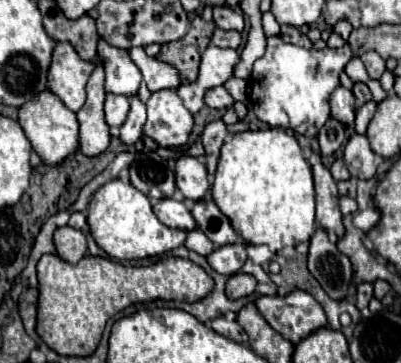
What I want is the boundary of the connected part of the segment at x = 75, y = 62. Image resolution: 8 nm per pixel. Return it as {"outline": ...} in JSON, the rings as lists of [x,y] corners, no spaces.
{"outline":[[[57,43],[53,51],[53,61],[49,67],[49,89],[71,109],[79,111],[85,103],[85,85],[91,71],[101,63],[101,59],[83,61],[71,43]]]}

